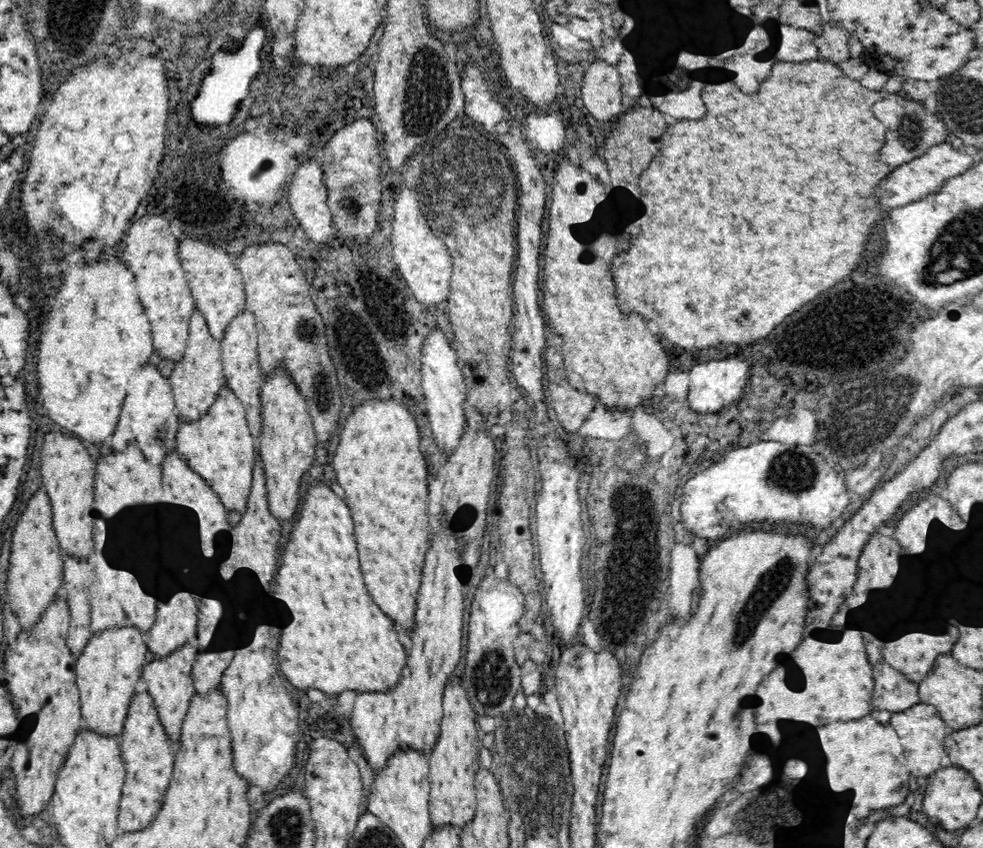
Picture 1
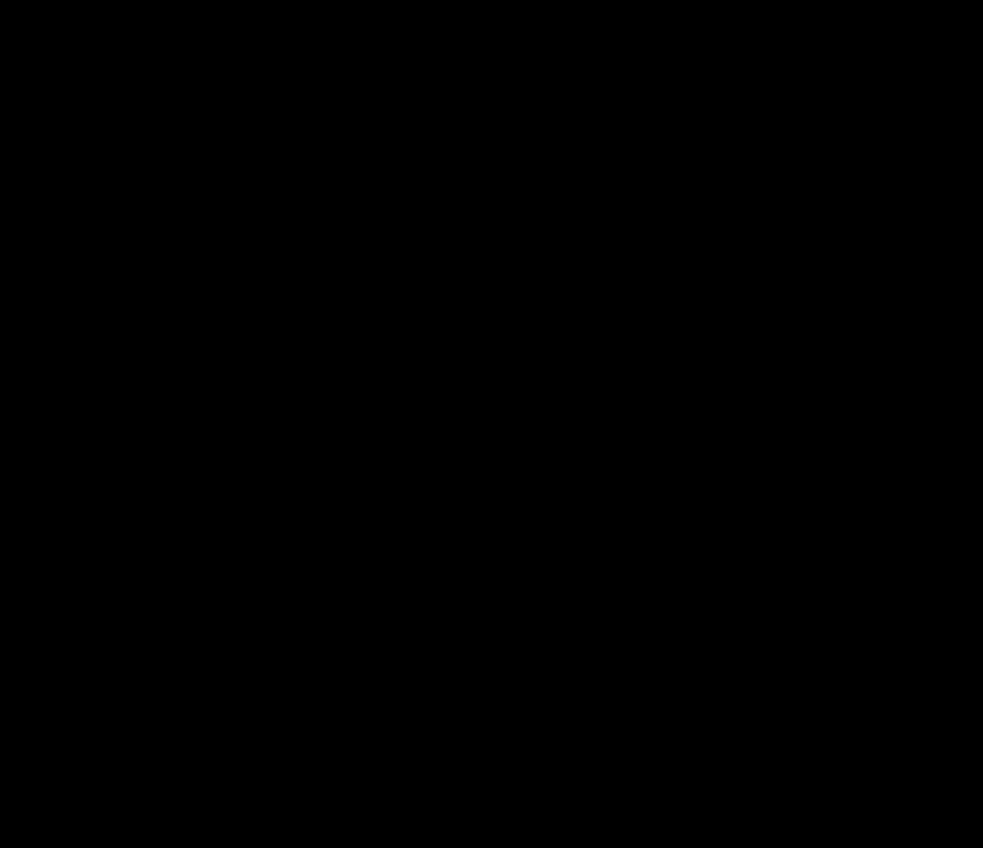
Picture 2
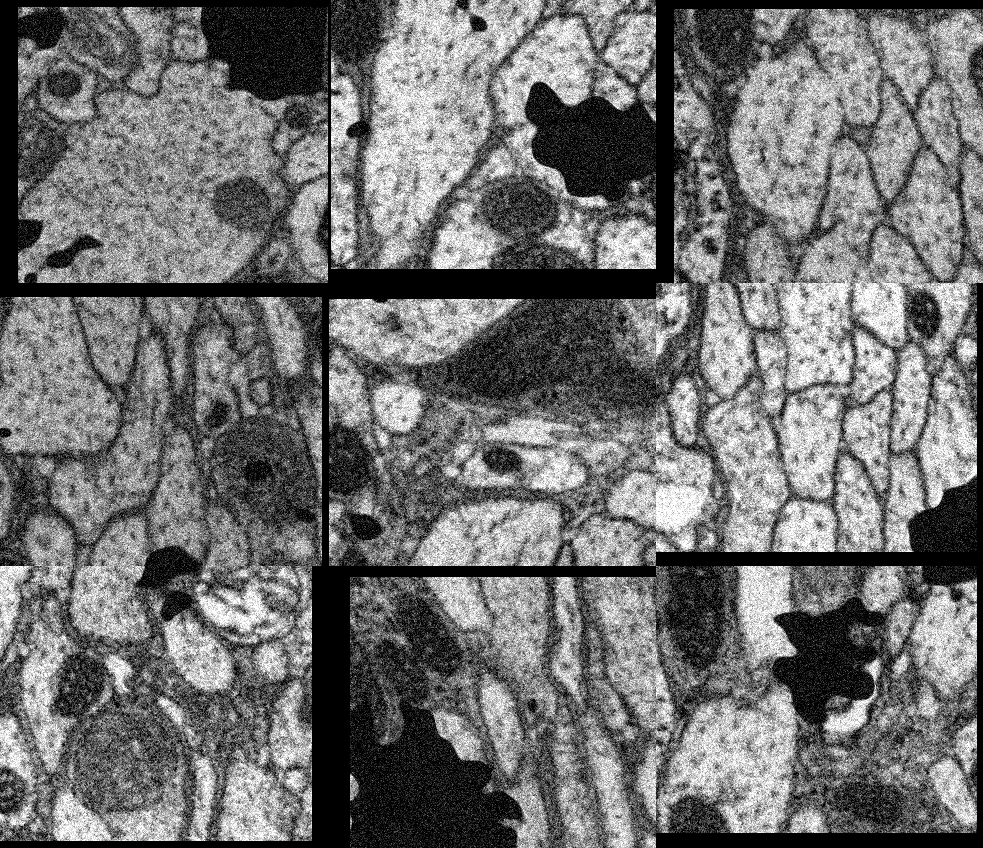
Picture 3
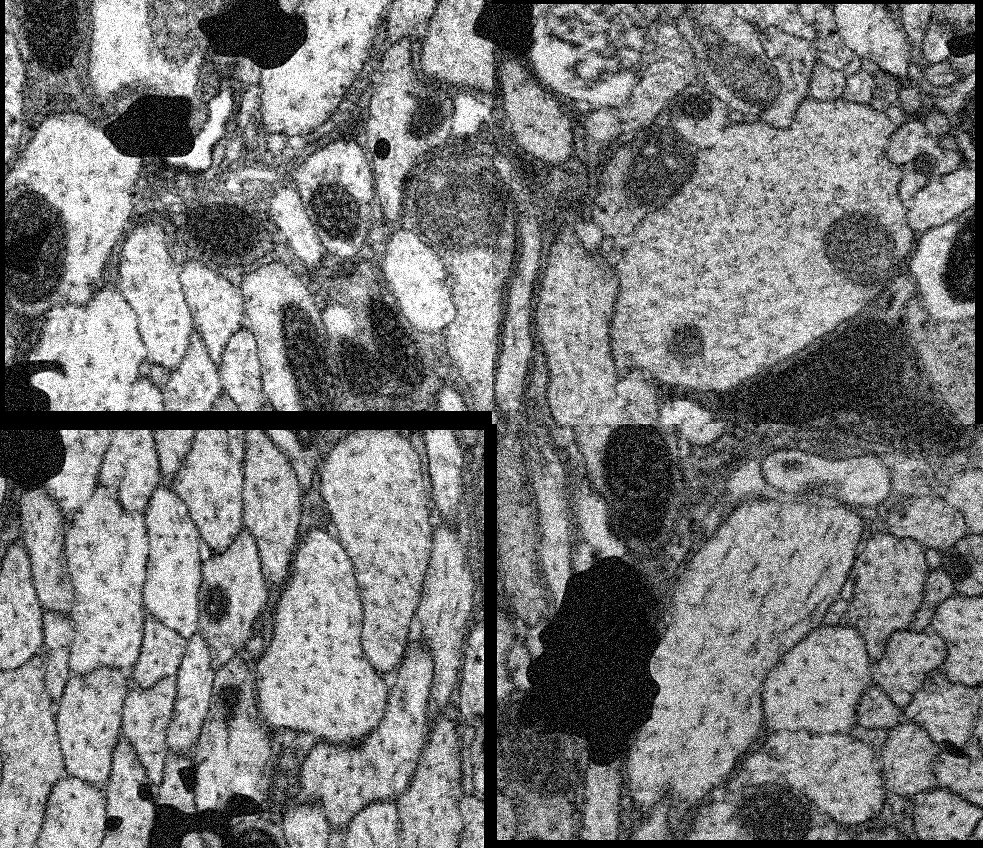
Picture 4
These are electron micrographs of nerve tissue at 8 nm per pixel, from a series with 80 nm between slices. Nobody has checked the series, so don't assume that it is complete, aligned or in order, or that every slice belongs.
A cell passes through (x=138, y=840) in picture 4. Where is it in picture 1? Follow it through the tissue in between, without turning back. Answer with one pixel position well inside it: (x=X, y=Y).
(x=145, y=746)

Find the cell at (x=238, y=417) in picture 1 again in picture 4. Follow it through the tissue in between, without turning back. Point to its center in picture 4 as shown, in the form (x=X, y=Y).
(x=210, y=479)

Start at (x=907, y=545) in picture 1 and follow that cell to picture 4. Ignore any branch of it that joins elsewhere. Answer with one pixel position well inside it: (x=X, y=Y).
(x=929, y=519)

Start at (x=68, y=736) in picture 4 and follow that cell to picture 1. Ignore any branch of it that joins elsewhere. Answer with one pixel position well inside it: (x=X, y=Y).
(x=107, y=672)

